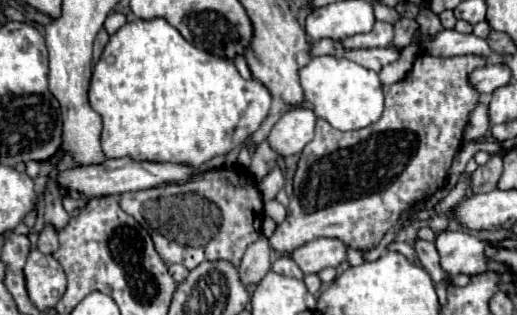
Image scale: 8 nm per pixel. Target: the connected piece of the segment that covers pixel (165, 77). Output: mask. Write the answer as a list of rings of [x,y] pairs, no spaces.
[[[164,18],[124,24],[110,36],[102,52],[108,52],[110,60],[104,54],[94,64],[88,100],[104,122],[102,152],[106,158],[128,156],[148,162],[184,162],[188,166],[200,166],[240,146],[268,116],[272,96],[262,82],[244,80],[230,60],[192,46]]]

